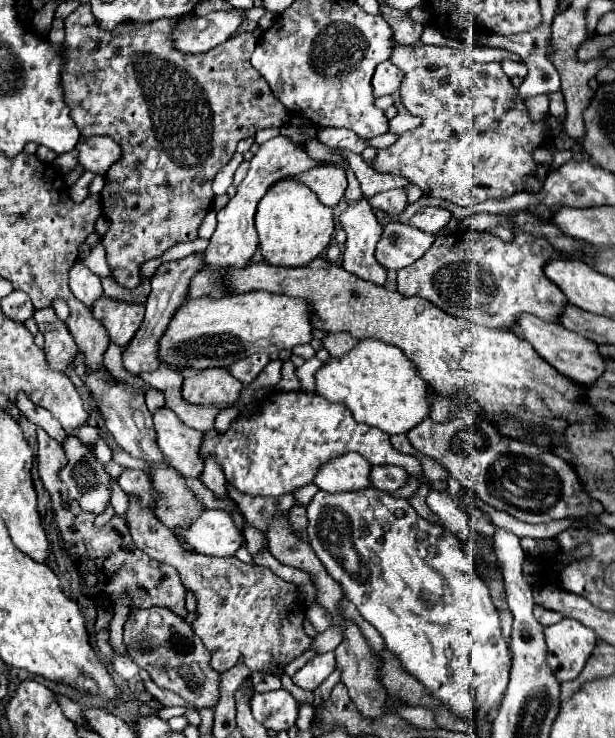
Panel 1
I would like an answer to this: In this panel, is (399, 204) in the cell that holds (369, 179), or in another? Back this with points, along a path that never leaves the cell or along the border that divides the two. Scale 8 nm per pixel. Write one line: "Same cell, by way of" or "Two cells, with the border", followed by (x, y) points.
Two cells, with the border (369, 199), (372, 198), (372, 196), (375, 196), (377, 193), (385, 192), (386, 190), (404, 189)

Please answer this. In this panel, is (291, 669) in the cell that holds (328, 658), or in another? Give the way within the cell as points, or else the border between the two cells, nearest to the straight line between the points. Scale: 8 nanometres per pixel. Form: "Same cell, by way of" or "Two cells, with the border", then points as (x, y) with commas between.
Two cells, with the border (292, 677), (294, 676), (294, 674), (296, 674), (296, 672), (298, 672), (298, 670), (301, 670), (308, 662), (312, 661), (318, 655), (318, 653)

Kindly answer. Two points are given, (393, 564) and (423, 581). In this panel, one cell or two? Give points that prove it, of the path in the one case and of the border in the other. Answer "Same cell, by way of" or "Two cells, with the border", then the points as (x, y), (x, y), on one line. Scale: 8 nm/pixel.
Same cell, by way of (410, 574)

